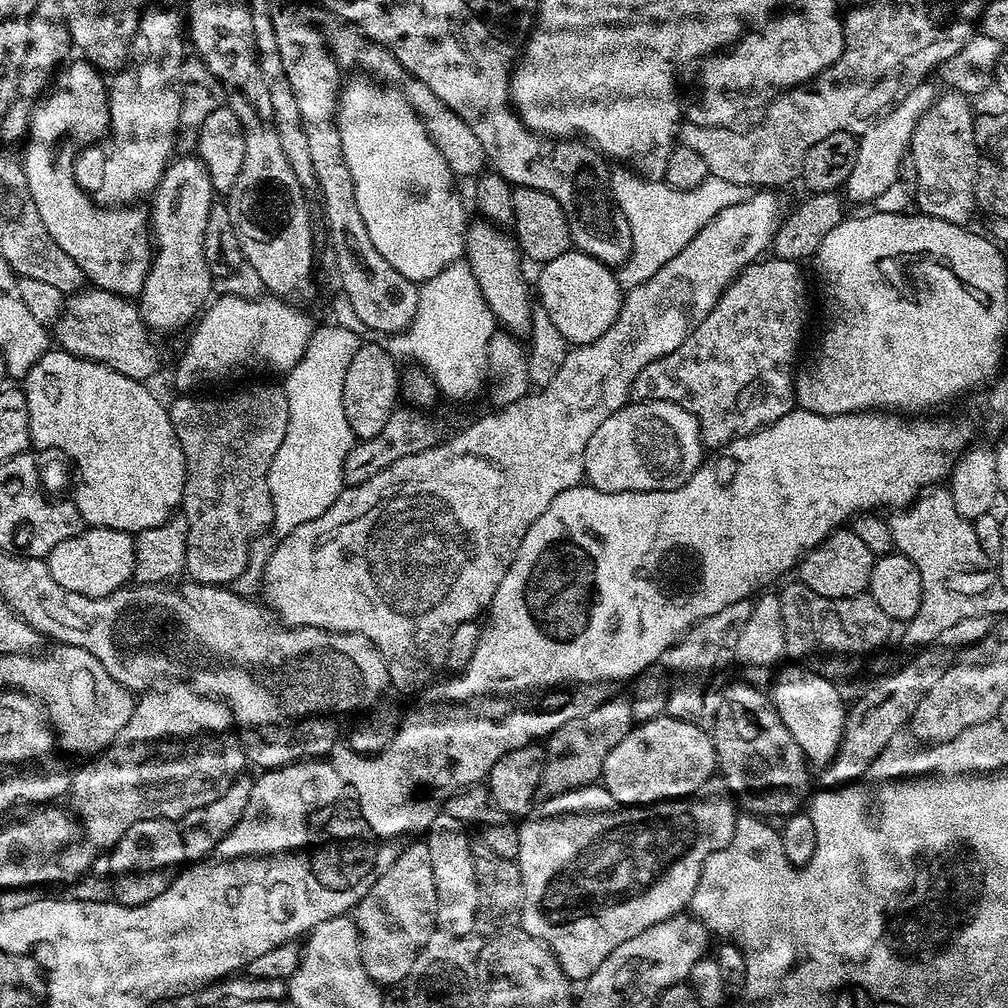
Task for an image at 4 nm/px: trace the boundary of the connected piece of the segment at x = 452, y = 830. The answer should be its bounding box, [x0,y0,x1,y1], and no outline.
[426,815,478,936]

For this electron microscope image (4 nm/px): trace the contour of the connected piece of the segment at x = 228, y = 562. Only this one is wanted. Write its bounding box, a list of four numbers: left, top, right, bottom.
[168,383,288,586]

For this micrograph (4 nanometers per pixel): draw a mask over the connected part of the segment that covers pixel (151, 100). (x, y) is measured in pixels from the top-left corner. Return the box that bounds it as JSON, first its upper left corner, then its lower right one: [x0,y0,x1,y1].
[95,7,186,206]

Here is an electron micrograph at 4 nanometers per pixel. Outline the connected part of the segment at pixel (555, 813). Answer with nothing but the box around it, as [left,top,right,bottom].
[515,786,738,982]

